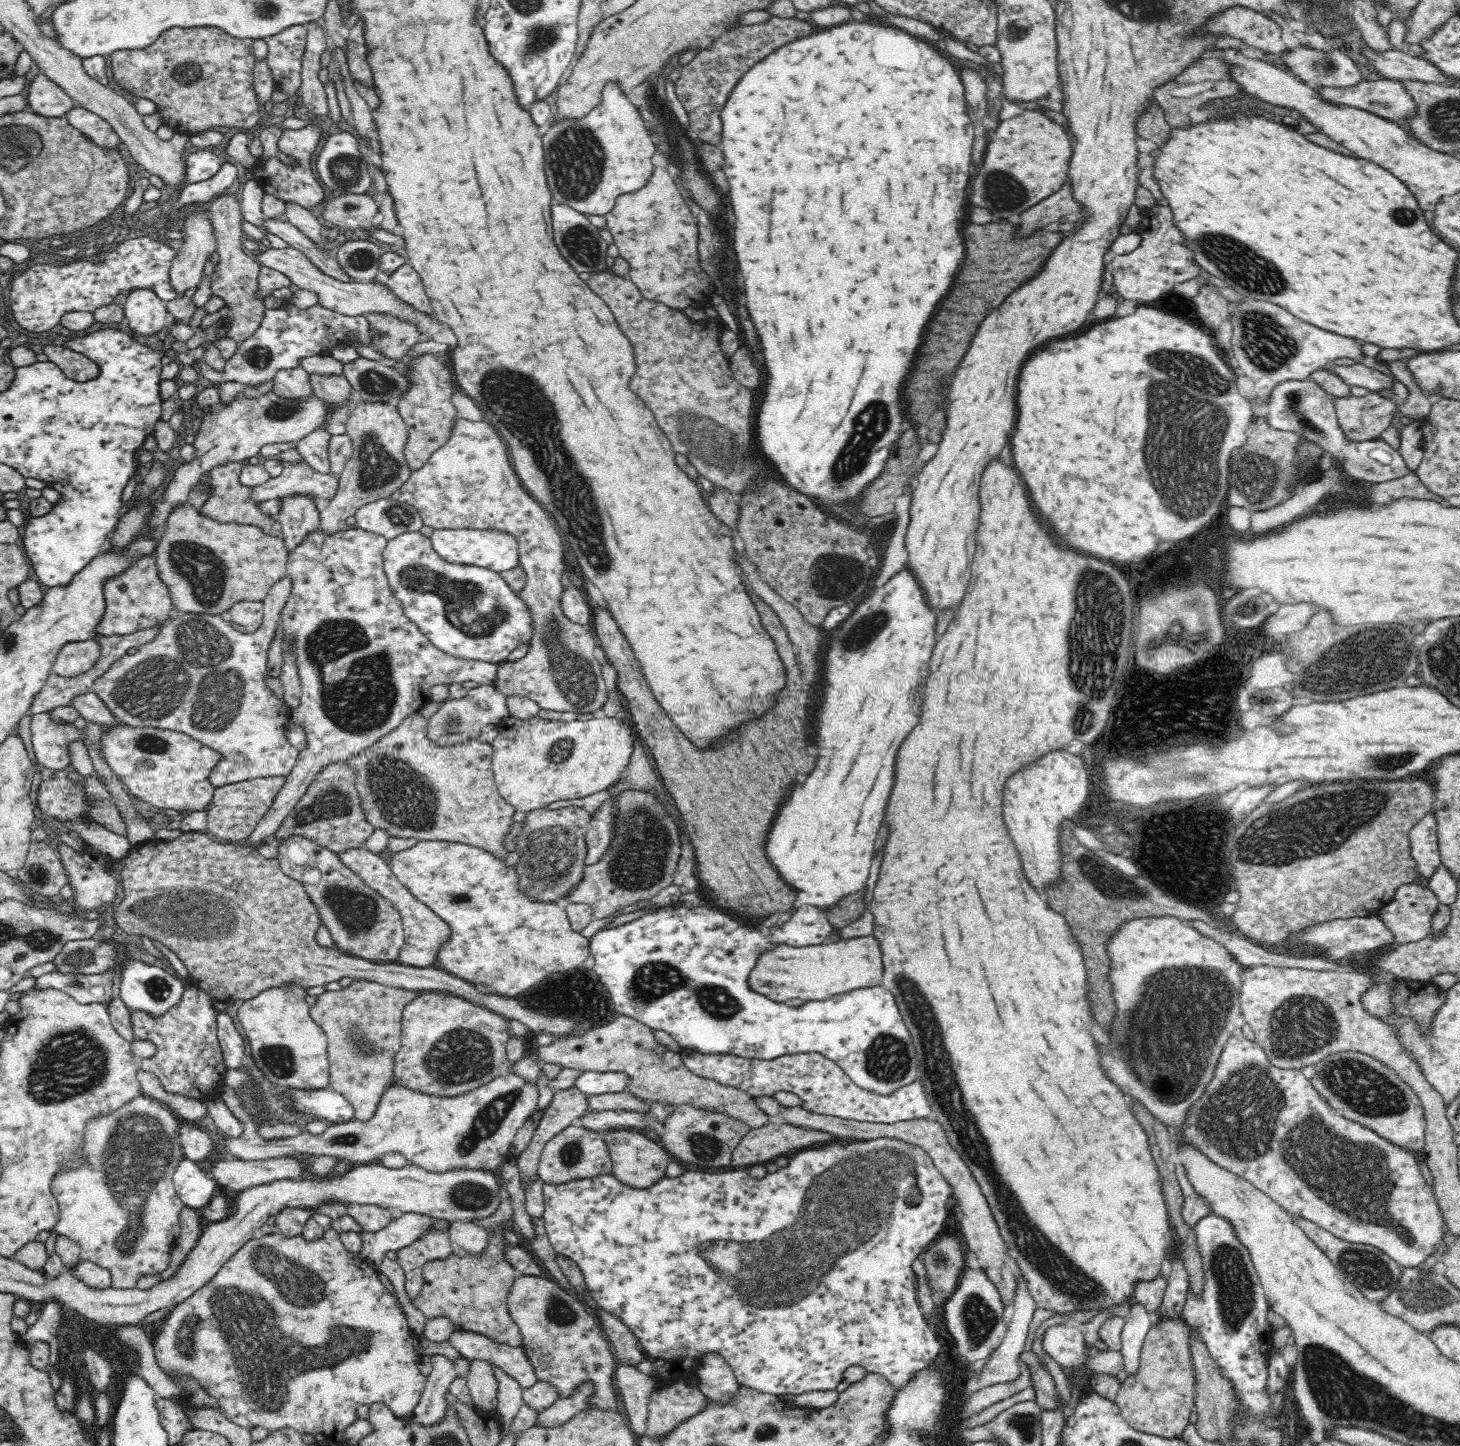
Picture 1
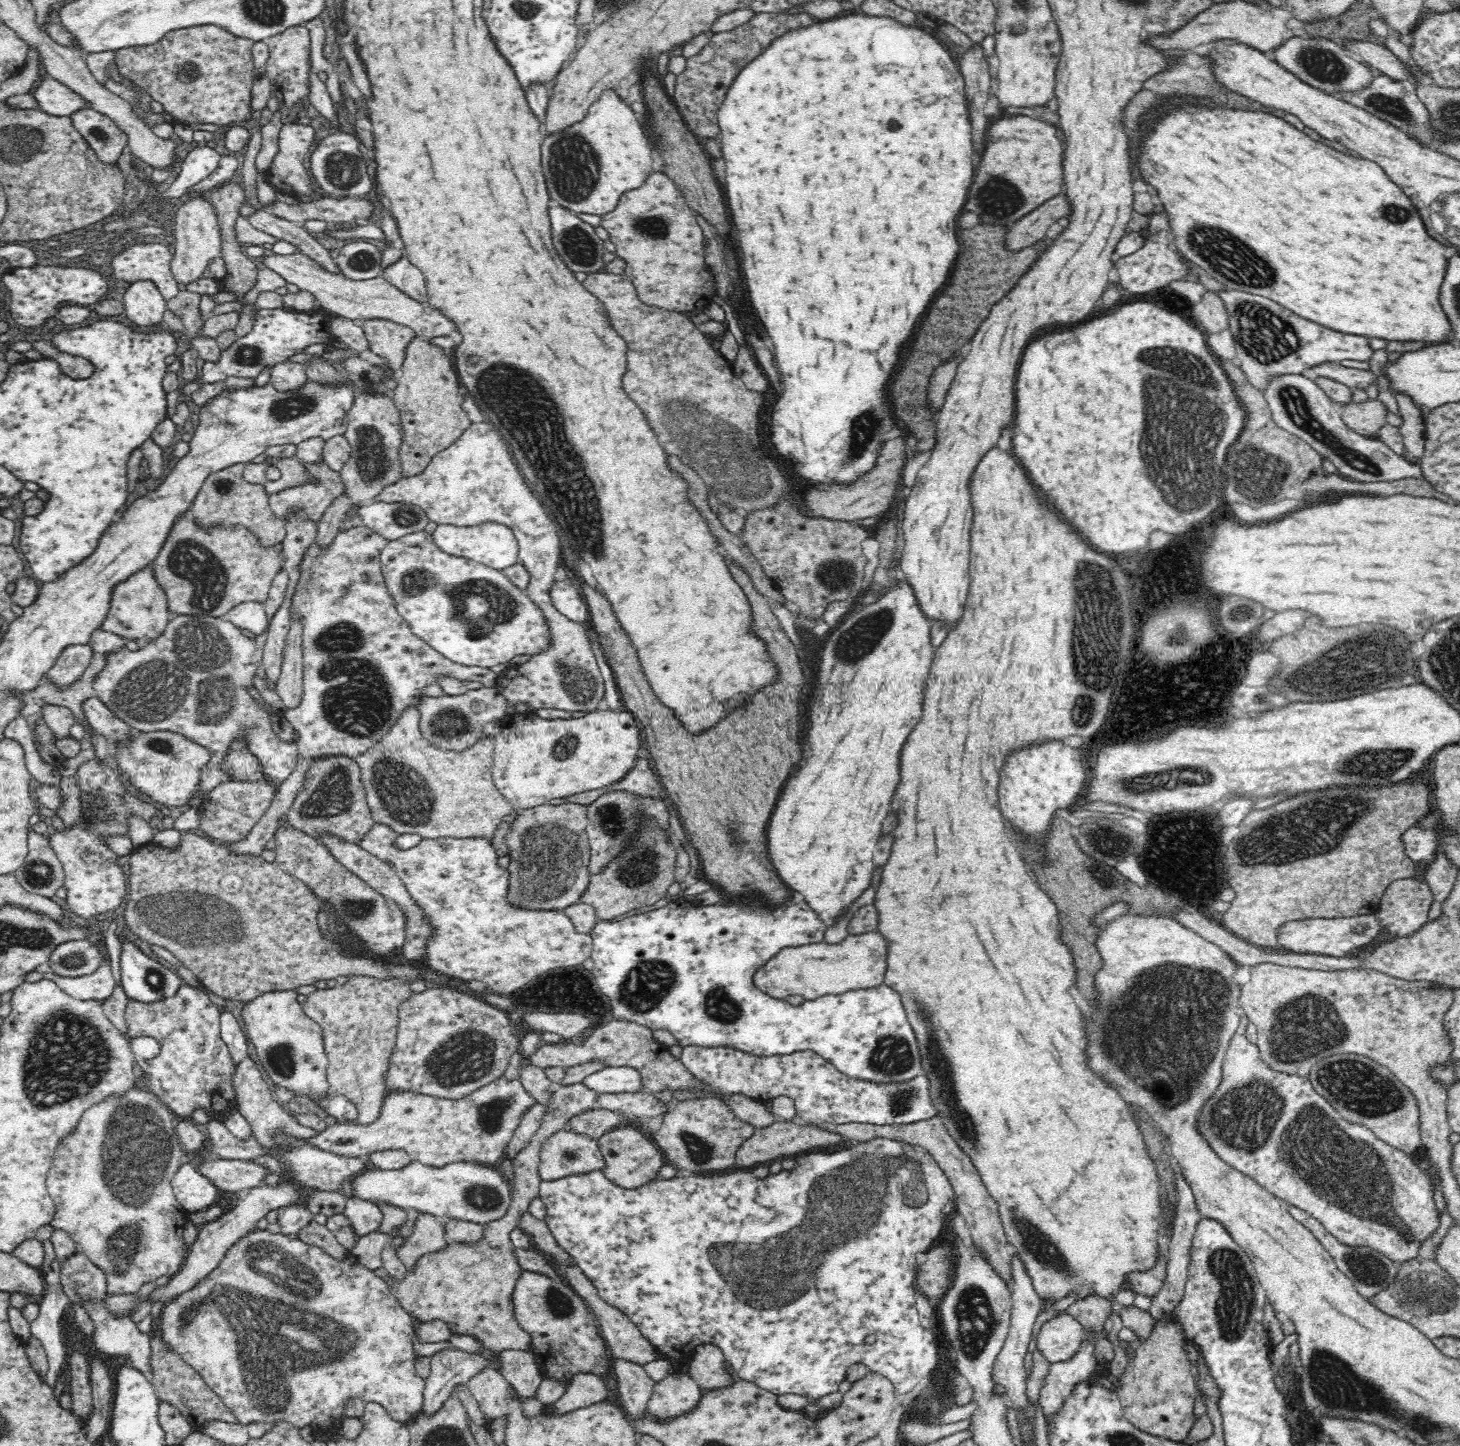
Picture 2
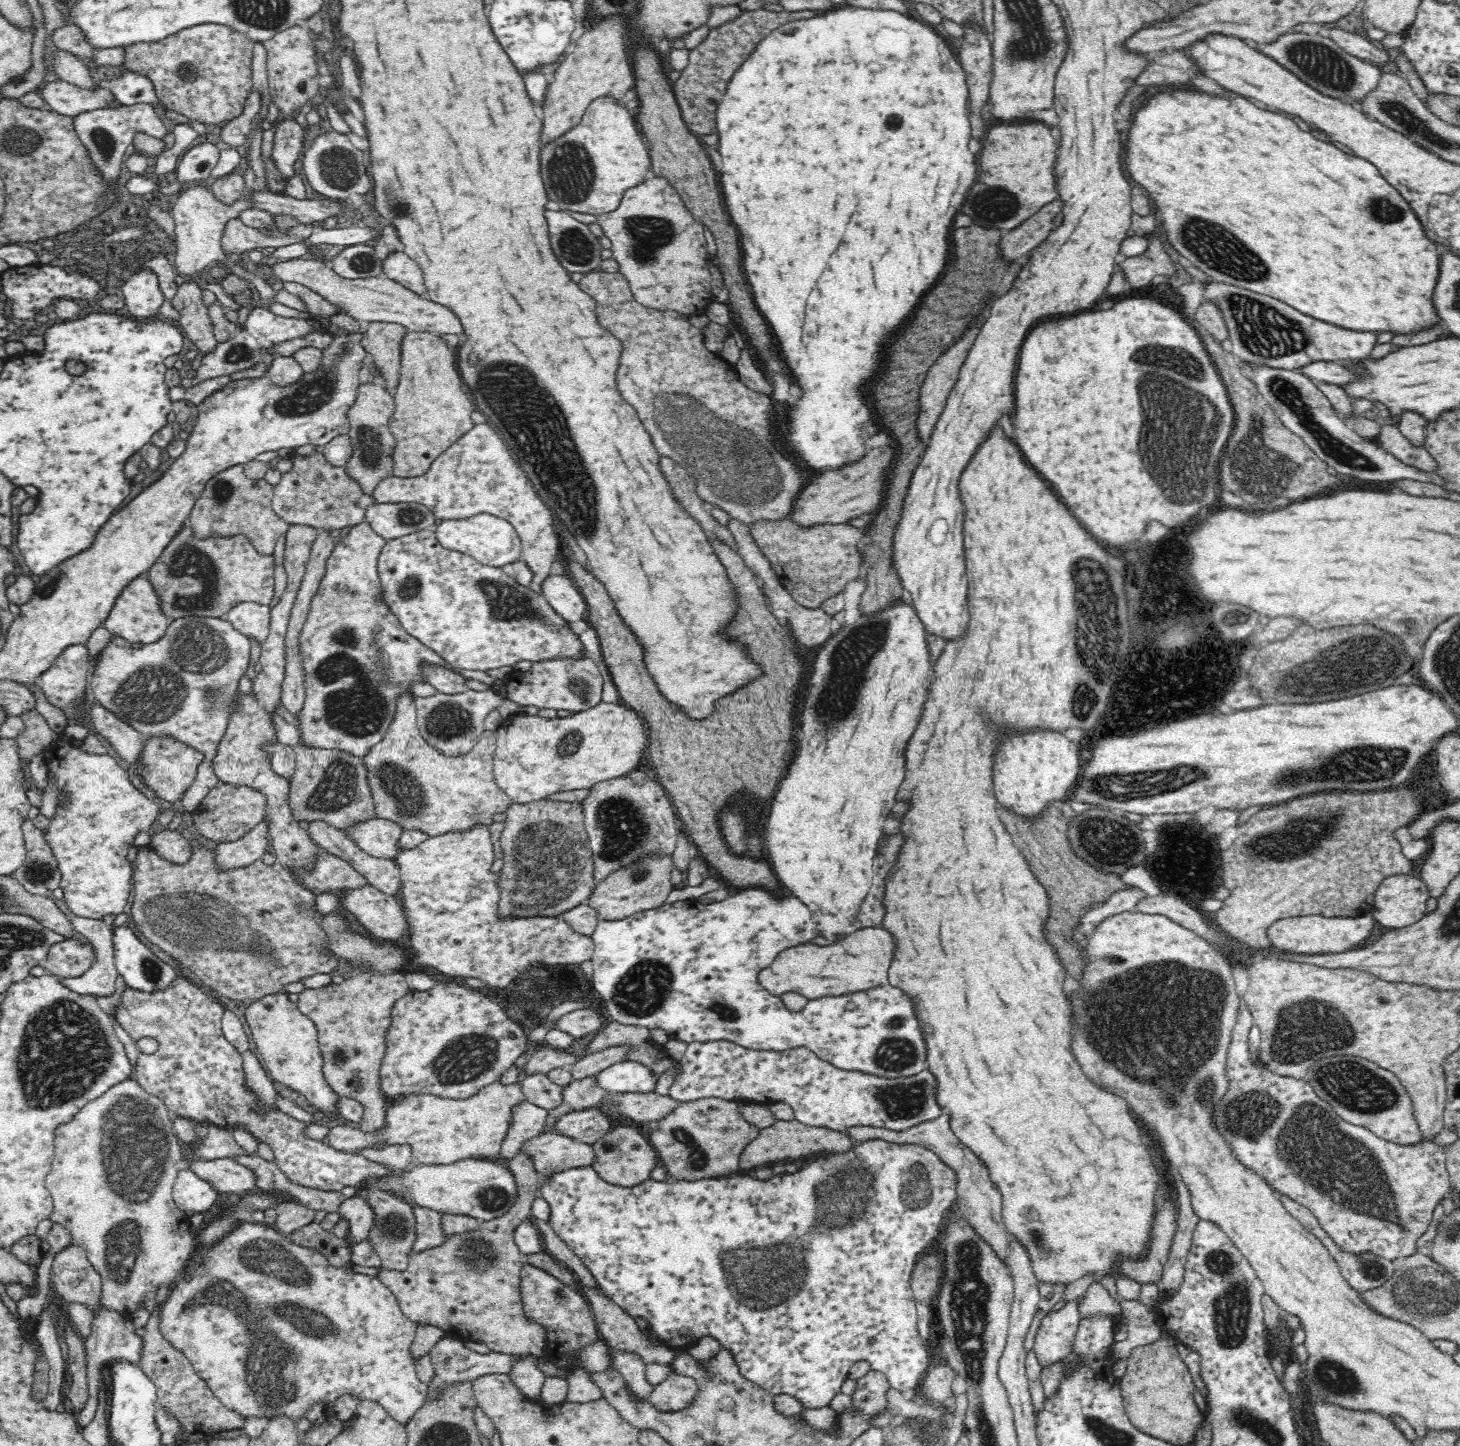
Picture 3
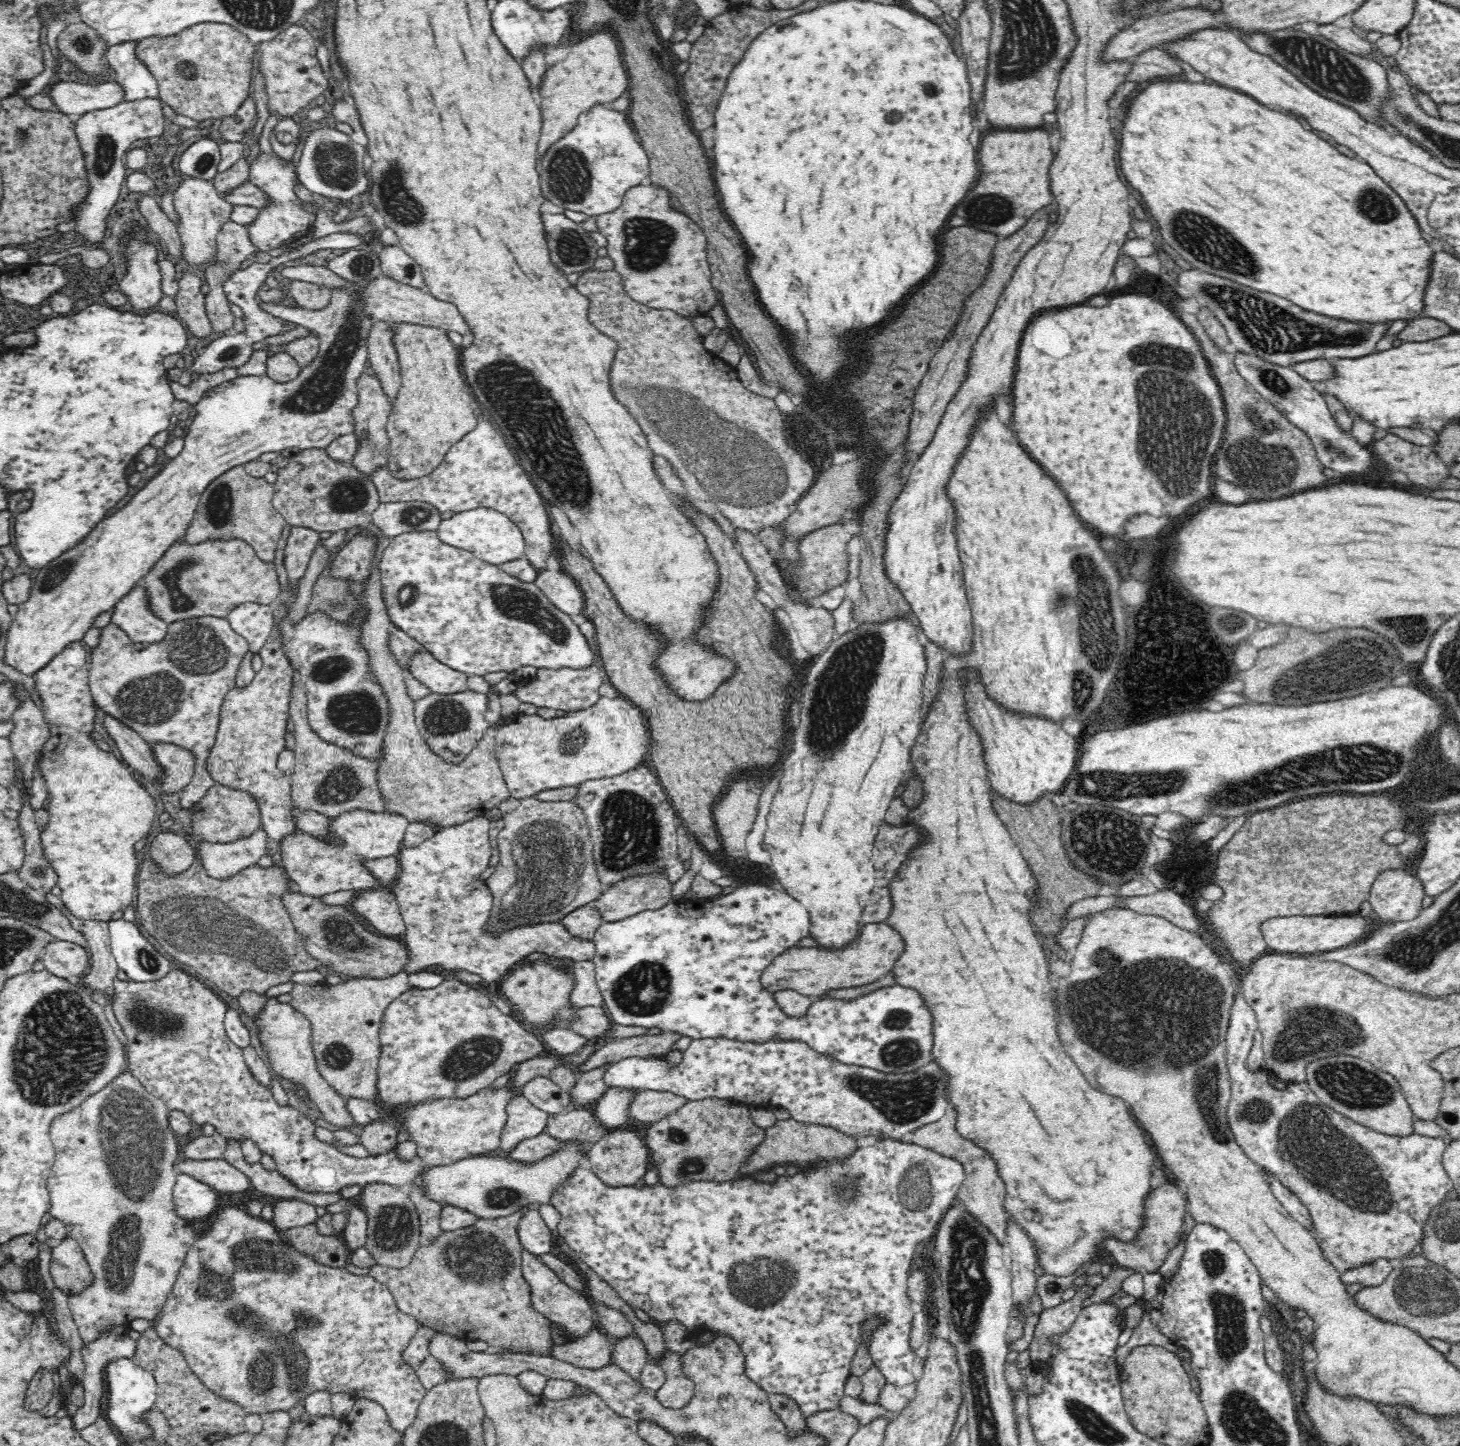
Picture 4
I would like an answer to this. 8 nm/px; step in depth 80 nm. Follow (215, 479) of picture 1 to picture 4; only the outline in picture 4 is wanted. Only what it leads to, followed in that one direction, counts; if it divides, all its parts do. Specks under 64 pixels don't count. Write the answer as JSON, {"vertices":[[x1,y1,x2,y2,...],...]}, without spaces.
{"vertices":[[238,465,213,480,199,496,200,502,185,536,185,544,202,544,211,540,239,538,252,546,260,560,274,562,278,538,288,526,285,518,274,508,273,484,264,478,254,478,247,473,245,465]]}

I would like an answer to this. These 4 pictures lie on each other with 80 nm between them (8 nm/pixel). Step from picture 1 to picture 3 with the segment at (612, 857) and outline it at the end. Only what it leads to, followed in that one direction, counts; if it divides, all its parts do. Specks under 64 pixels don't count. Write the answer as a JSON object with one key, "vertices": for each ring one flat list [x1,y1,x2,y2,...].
{"vertices":[[668,856,644,857,633,865,621,868,606,880,598,881,596,890,586,900,586,904,597,910,599,920,615,921,634,913,662,906,669,894,674,890,671,882,673,859]]}

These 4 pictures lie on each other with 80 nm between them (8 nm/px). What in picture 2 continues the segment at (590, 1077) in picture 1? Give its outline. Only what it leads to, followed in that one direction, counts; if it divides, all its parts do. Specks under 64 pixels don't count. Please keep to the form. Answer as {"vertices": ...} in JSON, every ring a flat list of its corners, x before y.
{"vertices":[[610,1066,591,1074,583,1083,598,1093,637,1093,644,1091,640,1071,631,1066]]}

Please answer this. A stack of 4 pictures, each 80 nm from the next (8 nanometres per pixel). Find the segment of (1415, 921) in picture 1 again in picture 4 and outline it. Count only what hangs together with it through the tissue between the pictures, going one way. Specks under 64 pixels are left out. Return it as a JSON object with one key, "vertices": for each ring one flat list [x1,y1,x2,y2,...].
{"vertices":[[1400,868,1380,870,1369,891,1376,917,1384,922,1412,920,1422,910,1424,896,1420,880]]}

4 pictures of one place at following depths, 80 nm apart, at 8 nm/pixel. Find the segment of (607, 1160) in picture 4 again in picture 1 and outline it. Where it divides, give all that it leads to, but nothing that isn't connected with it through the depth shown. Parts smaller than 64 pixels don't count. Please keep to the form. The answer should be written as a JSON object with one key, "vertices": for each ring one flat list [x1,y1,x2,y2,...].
{"vertices":[[614,1129,601,1133,604,1145,608,1149,613,1164,611,1174,619,1181,632,1188,648,1188,654,1182,664,1178,666,1166,672,1160,670,1154,658,1141,648,1139,635,1129]]}

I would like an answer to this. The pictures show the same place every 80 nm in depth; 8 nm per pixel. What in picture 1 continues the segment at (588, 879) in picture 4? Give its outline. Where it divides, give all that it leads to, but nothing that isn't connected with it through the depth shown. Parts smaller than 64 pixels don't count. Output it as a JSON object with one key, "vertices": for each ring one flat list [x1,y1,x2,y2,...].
{"vertices":[[575,806,560,810,545,807,526,813,526,820,516,836,519,858,513,866,521,894,532,901,557,903,582,884,587,855,585,831,589,829,592,816,584,808]]}

